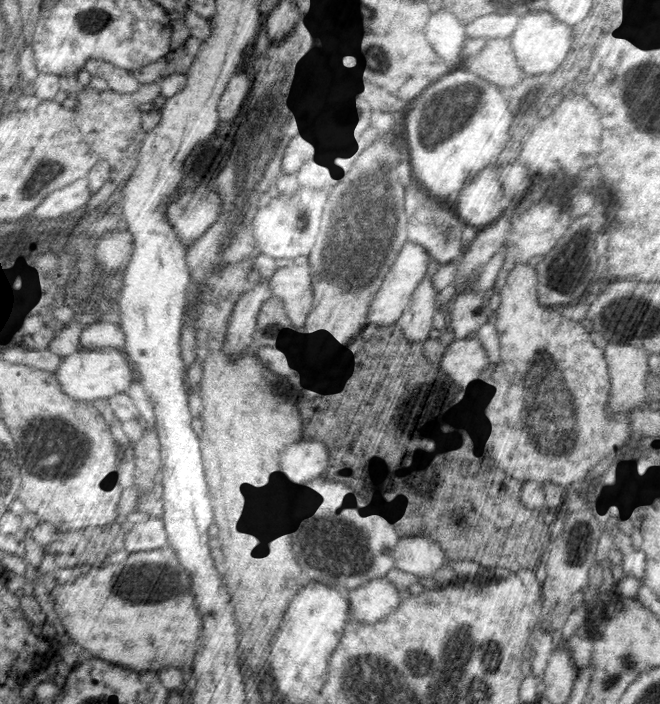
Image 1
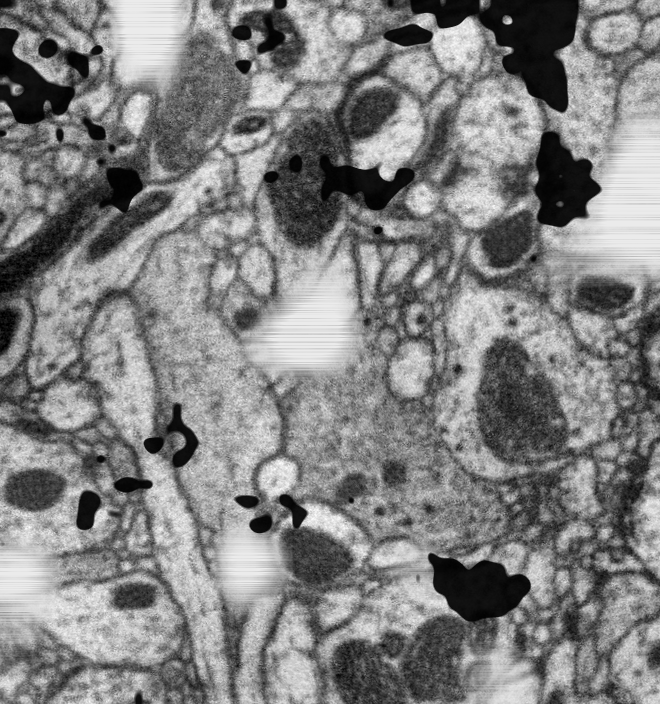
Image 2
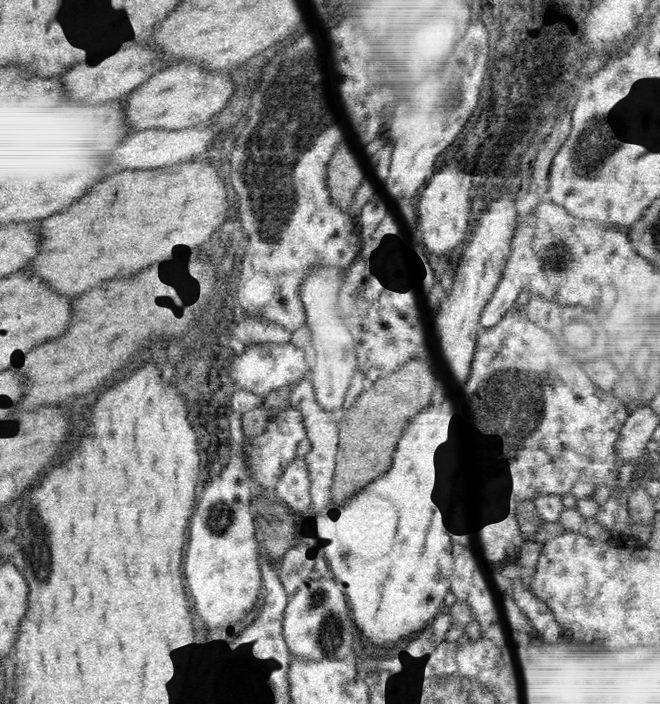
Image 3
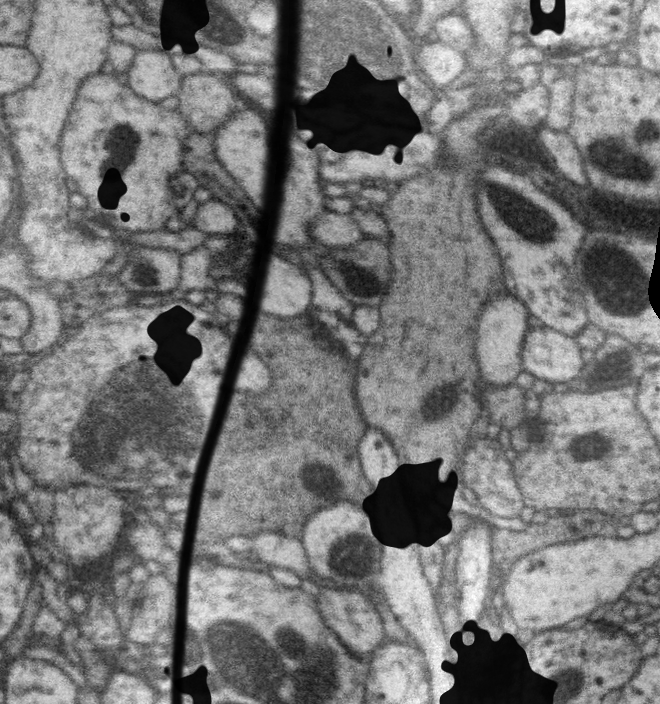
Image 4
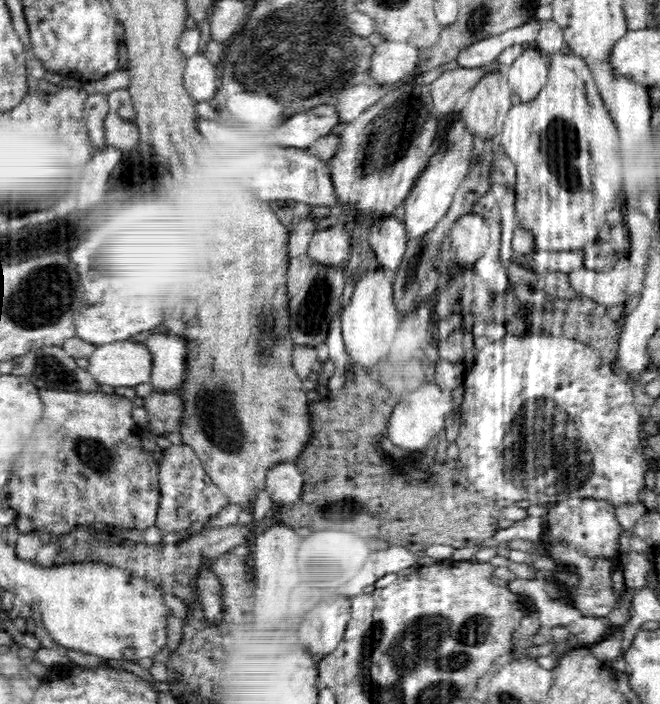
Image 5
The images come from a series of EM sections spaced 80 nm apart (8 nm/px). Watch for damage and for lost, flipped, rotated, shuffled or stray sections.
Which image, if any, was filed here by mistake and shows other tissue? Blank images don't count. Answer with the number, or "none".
3

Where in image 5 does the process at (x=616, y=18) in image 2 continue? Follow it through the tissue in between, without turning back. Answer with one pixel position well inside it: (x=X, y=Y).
(x=642, y=54)

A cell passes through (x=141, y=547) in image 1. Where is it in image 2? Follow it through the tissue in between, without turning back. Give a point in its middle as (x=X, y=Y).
(x=137, y=541)

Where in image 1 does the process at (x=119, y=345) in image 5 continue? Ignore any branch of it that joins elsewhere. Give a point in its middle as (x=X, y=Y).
(x=92, y=377)

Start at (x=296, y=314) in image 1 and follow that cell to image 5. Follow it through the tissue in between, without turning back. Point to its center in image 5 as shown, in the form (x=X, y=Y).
(x=331, y=247)

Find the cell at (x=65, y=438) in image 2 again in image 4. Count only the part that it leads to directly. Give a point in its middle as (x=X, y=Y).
(x=618, y=363)

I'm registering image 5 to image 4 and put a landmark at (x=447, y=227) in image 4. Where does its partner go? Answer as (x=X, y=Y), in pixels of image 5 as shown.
(x=228, y=256)

